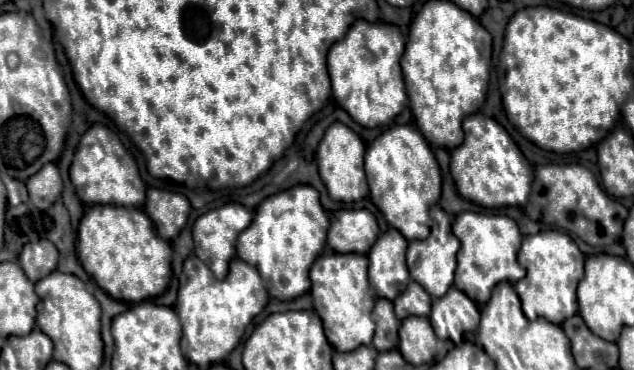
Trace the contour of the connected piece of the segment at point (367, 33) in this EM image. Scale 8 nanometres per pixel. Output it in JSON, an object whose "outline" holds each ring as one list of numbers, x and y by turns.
{"outline":[[357,19,349,27,347,35,329,49,327,67,333,85,333,97,359,125,387,125,403,111,407,103,403,73,399,67,403,47,405,39,397,25,383,21,367,23,365,19]]}

